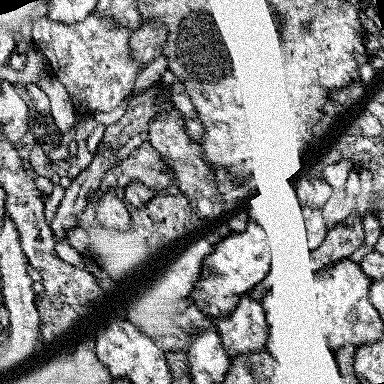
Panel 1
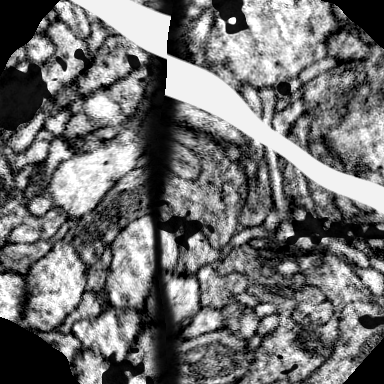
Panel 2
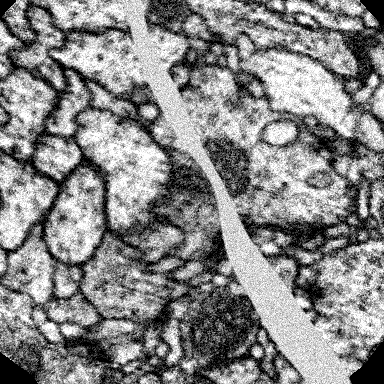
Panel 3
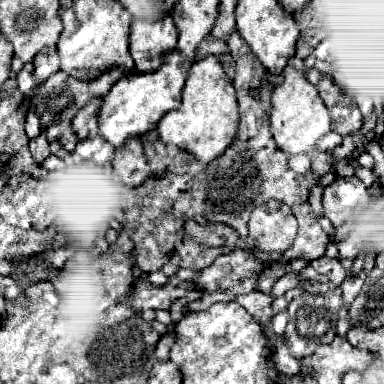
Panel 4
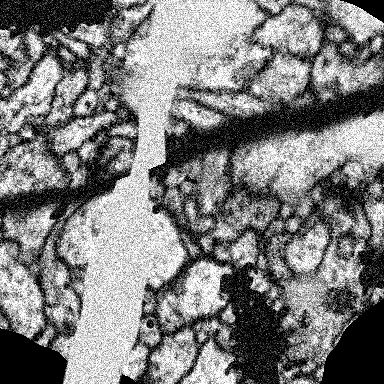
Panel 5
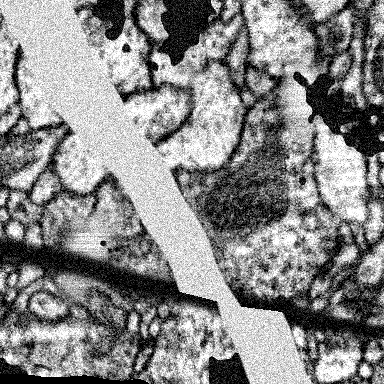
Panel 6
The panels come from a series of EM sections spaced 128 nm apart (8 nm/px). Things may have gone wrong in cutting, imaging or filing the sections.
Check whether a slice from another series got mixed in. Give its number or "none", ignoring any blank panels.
none

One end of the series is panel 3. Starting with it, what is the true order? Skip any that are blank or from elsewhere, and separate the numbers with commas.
3, 6, 2, 4, 1, 5

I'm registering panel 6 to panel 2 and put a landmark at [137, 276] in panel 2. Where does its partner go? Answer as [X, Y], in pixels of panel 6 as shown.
[211, 95]

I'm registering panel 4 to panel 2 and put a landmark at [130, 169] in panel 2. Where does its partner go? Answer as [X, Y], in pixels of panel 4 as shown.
[285, 157]

